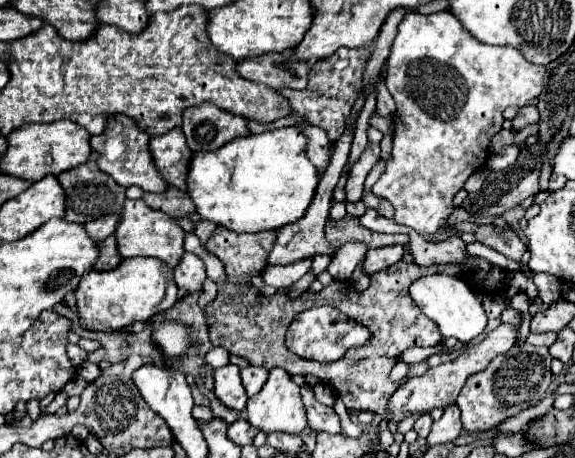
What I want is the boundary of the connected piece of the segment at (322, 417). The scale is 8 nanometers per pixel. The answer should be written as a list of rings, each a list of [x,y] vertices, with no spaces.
[[[301,386],[301,396],[303,396],[303,404],[307,406],[307,418],[309,418],[309,426],[313,426],[317,432],[341,432],[341,424],[339,424],[339,416],[335,414],[333,408],[323,406],[317,402],[313,388]]]

